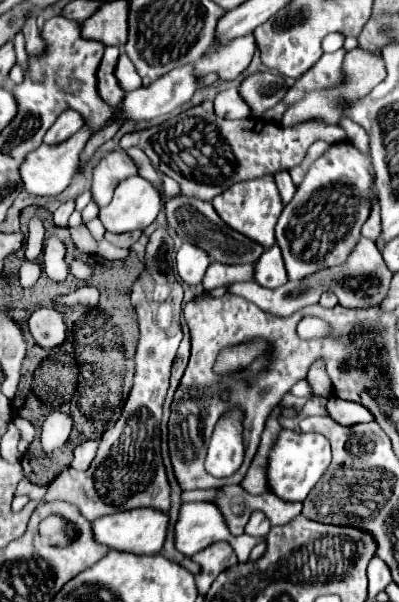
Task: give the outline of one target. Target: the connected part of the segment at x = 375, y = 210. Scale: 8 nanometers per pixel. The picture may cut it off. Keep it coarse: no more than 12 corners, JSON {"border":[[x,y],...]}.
{"border":[[373,187],[373,203],[369,219],[361,227],[361,235],[377,239],[379,225],[379,203]]}

